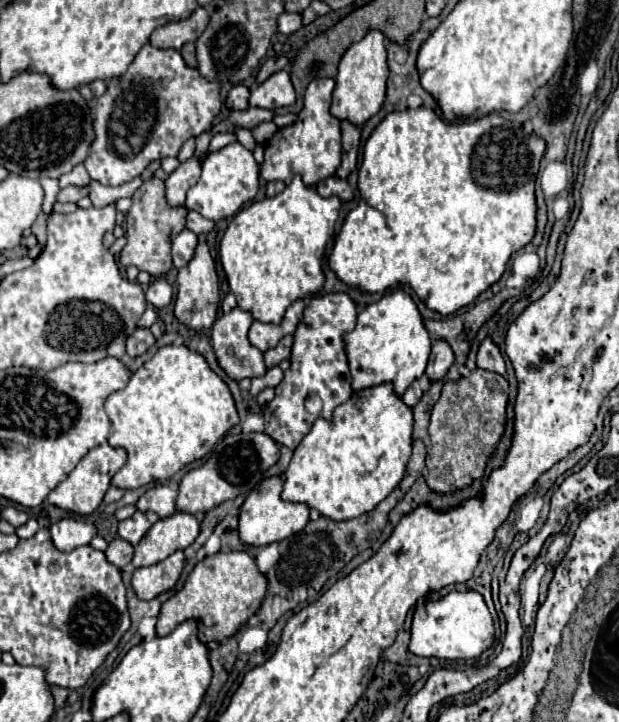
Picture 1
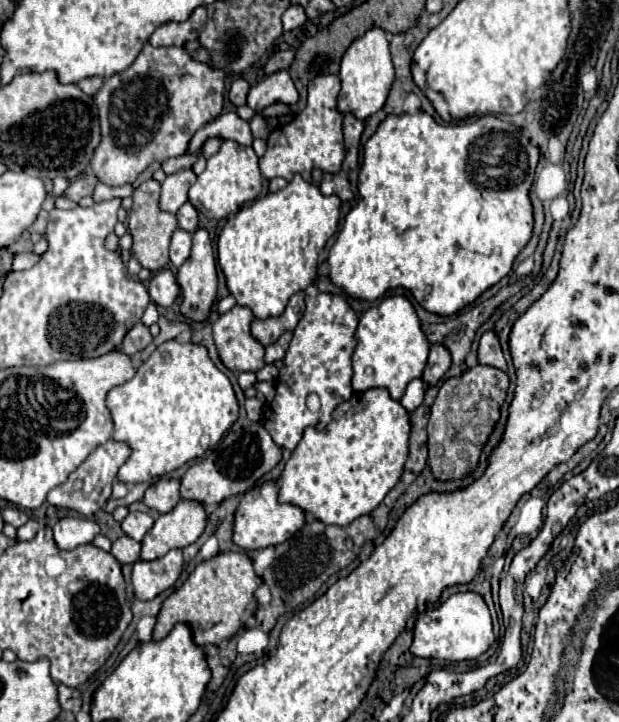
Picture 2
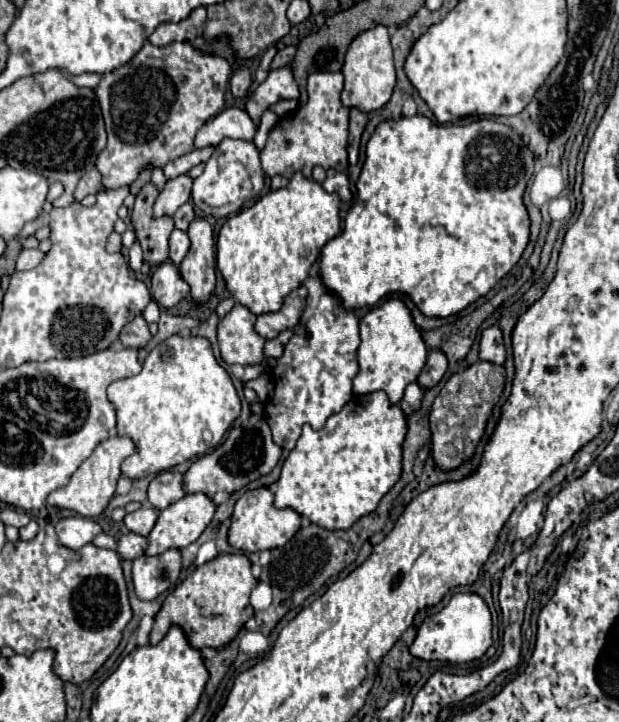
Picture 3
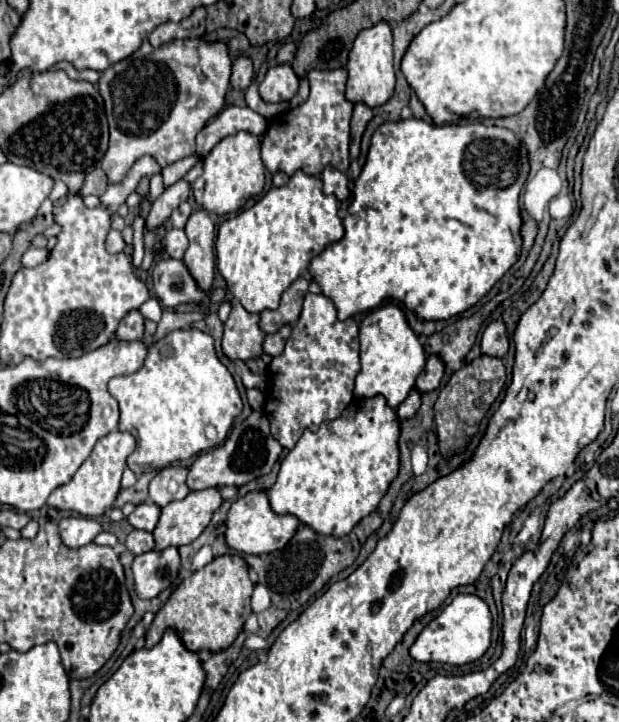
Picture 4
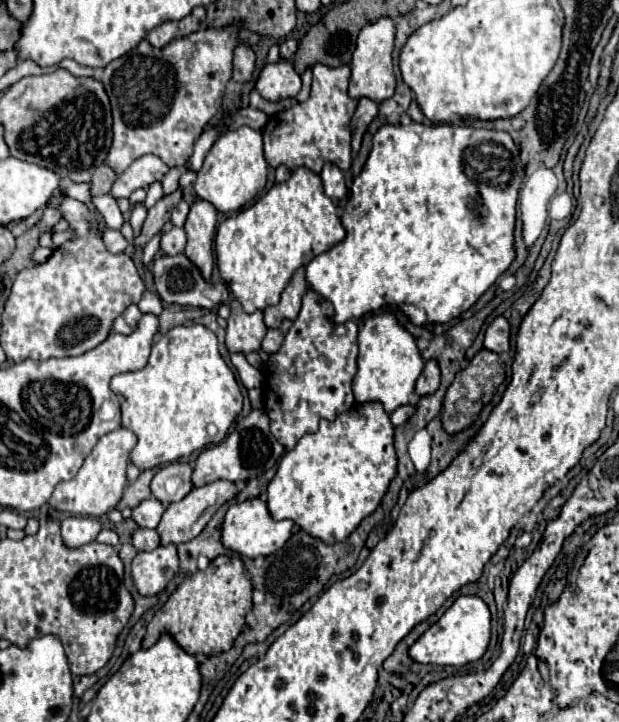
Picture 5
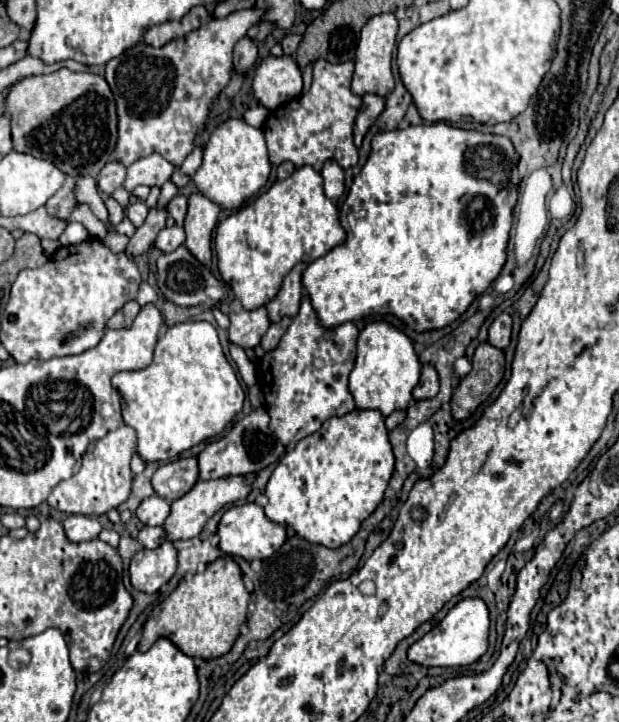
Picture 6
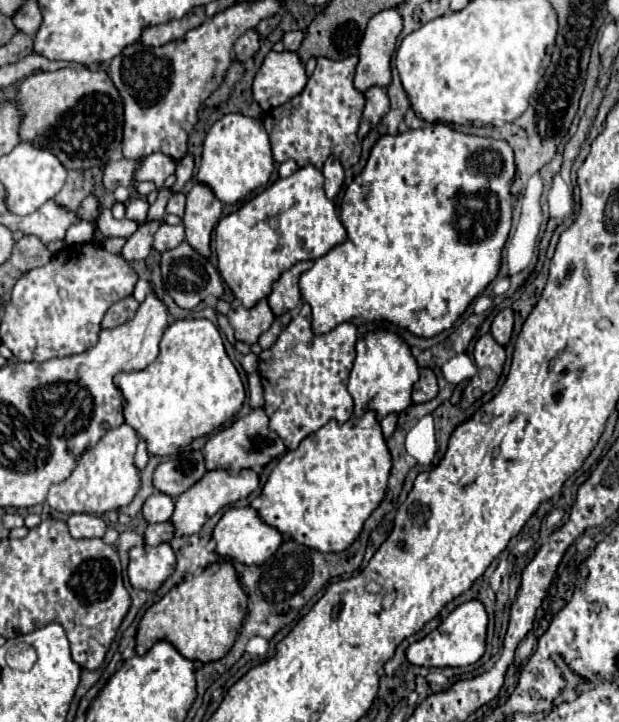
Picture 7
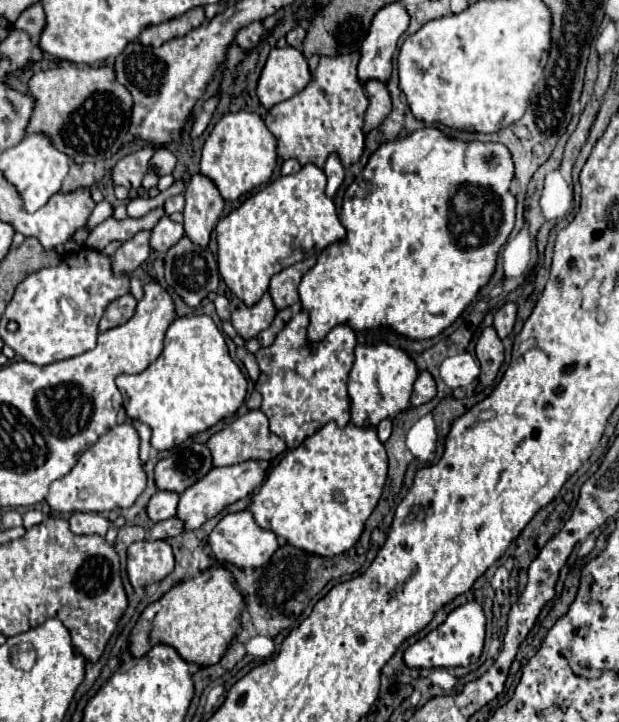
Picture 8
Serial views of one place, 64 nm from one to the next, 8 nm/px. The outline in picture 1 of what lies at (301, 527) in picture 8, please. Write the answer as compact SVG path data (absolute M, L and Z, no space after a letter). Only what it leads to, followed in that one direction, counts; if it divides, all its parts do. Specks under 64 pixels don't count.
M380 384L354 392L344 404L334 408L332 420L324 420L320 416L314 422L312 430L302 438L302 442L294 450L290 466L286 468L282 498L288 502L308 504L322 516L328 516L336 522L370 512L404 478L406 462L412 454L412 426L412 408L406 406L402 398L394 394L392 384Z

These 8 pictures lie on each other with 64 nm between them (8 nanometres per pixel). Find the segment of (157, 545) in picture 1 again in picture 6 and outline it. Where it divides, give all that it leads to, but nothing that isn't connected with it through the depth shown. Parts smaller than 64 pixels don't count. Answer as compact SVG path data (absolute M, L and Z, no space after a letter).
M230 476L230 478L218 478L218 480L206 480L206 482L196 482L194 488L184 494L180 500L172 502L168 520L164 520L162 528L166 532L166 540L176 542L176 540L190 540L198 536L204 528L204 524L226 504L232 504L236 500L246 498L250 492L250 484L244 484L242 476Z

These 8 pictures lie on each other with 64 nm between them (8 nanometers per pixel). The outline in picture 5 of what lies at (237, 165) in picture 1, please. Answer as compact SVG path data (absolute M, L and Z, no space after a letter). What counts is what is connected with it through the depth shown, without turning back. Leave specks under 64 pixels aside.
M242 126L238 130L222 134L214 142L208 156L204 158L202 170L198 172L194 190L200 200L210 202L218 212L236 212L264 190L266 172L268 164L262 152L262 134L248 126Z

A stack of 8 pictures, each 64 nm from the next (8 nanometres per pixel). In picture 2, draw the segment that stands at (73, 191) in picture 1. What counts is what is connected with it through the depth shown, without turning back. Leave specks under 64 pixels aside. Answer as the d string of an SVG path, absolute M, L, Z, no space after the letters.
M86 174L86 178L72 182L62 196L64 196L64 198L70 198L70 200L74 200L74 202L80 202L80 198L90 196L90 194L94 192L96 182L98 182L98 180L94 178L94 174Z

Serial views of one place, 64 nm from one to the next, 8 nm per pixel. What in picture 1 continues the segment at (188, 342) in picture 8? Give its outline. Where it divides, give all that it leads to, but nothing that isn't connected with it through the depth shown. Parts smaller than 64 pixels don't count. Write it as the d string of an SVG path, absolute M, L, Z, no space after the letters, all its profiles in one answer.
M174 344L160 348L140 370L132 374L124 390L108 396L106 414L112 422L112 436L108 438L108 444L112 448L124 448L128 452L126 466L122 466L112 478L112 484L120 490L146 486L150 484L150 478L156 482L172 478L186 464L204 458L212 450L212 446L220 438L224 438L232 426L238 424L238 412L232 394L222 378L210 370L206 360L198 352L190 352L186 346Z

